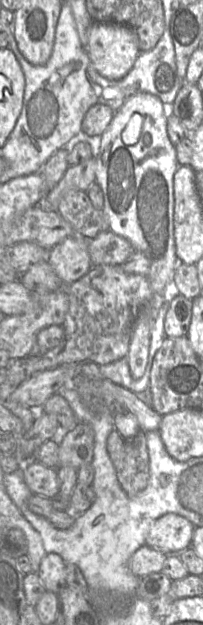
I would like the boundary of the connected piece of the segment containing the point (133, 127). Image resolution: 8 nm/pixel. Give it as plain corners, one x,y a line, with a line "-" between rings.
140,92
130,98
117,110
108,128
101,136
99,154
96,157
96,180
104,195
103,212
109,230
125,238
135,252
144,253
151,262
147,278
153,297
137,321
133,330
127,360
131,376
138,379
143,376
149,355
152,329
164,302
175,292
174,275
179,264
176,255
174,237
174,174
179,167
175,146
167,133
167,117
172,115
172,105
163,104
157,96

